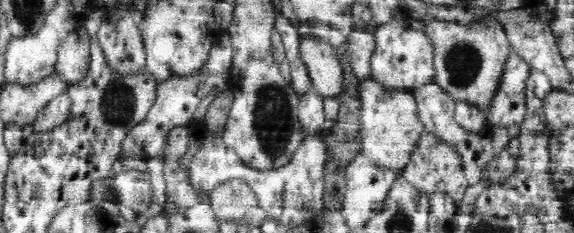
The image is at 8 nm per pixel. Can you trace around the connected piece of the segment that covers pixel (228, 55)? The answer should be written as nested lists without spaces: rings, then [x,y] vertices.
[[[227,32],[220,34],[221,39],[208,53],[204,62],[205,66],[200,68],[196,74],[168,78],[168,80],[157,81],[156,96],[151,109],[147,112],[142,122],[133,126],[122,142],[122,154],[138,155],[144,159],[150,159],[161,154],[164,148],[167,135],[174,127],[186,127],[192,125],[194,110],[198,108],[201,100],[207,95],[208,90],[213,86],[225,89],[228,85],[229,72],[233,59],[233,48],[231,36]]]

